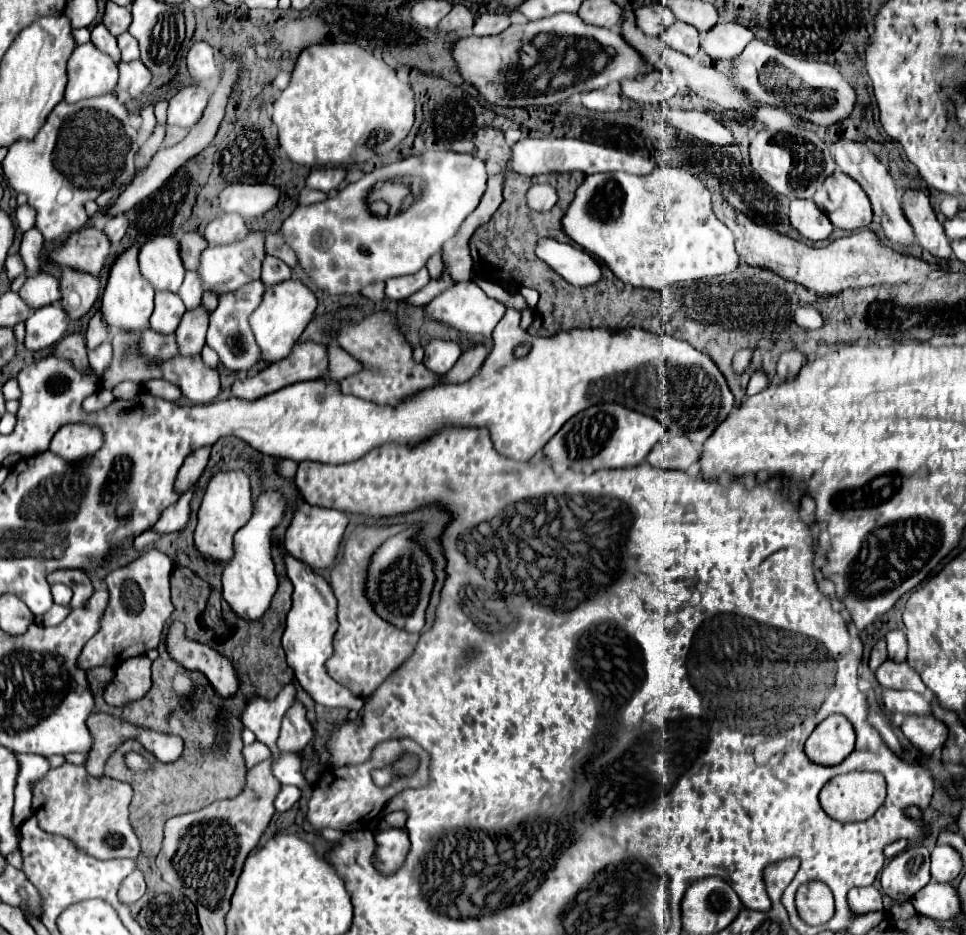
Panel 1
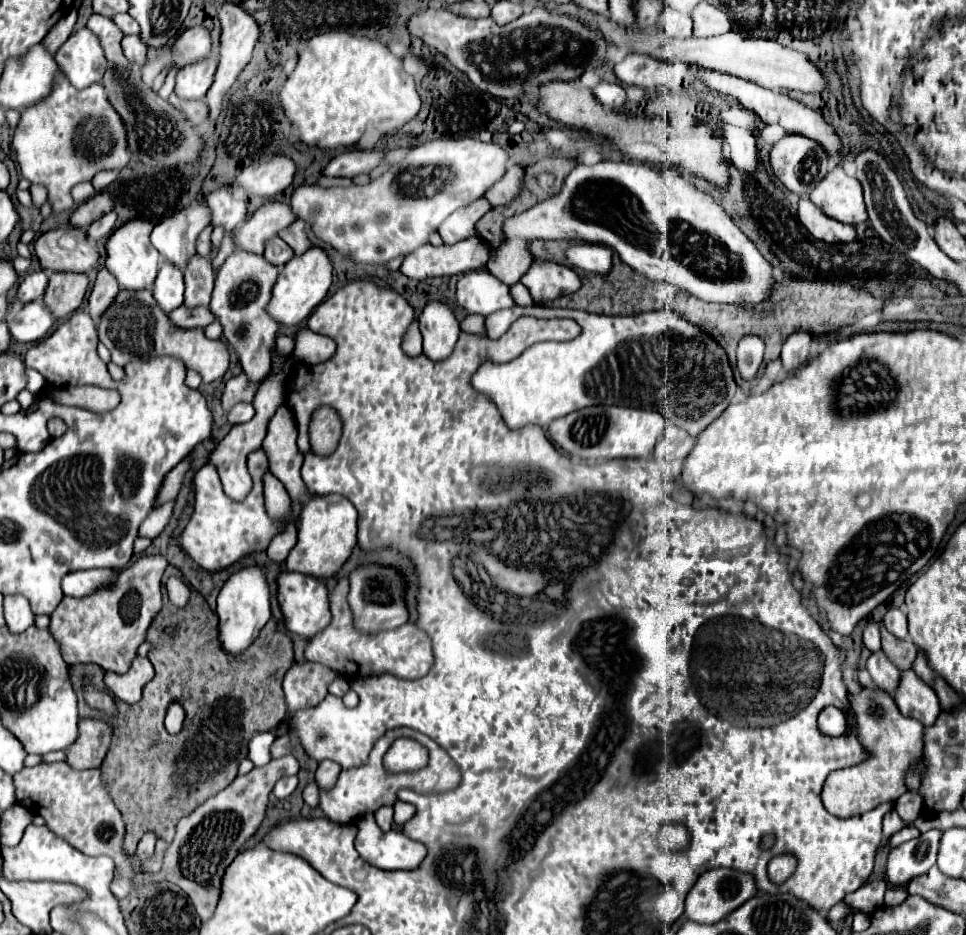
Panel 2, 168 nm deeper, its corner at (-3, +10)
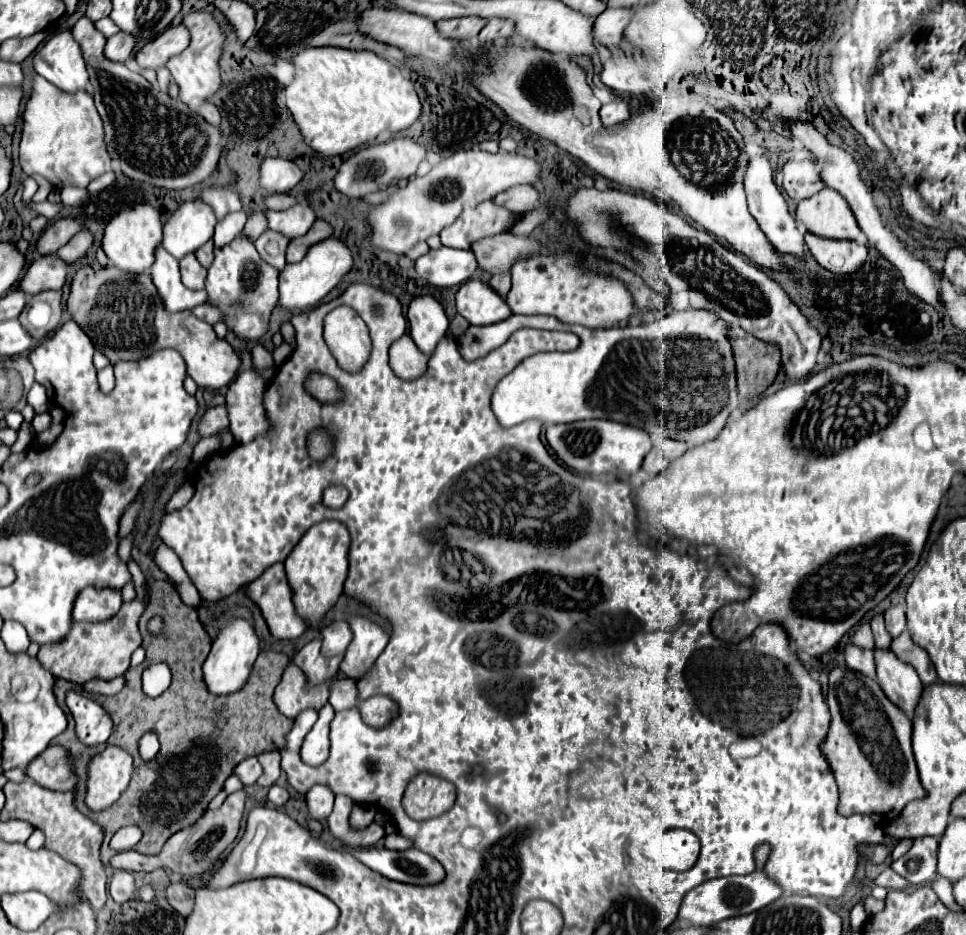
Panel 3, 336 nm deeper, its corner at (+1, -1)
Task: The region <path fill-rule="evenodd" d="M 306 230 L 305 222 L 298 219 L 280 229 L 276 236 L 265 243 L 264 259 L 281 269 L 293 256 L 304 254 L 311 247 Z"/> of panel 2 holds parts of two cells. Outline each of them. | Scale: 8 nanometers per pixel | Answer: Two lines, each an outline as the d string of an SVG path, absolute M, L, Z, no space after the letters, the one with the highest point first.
M296 219L286 228L280 229L277 232L277 236L288 244L295 256L301 256L311 247L306 230L305 222Z
M277 235L265 243L263 257L278 269L284 267L284 264L287 264L293 256L295 256L293 250Z

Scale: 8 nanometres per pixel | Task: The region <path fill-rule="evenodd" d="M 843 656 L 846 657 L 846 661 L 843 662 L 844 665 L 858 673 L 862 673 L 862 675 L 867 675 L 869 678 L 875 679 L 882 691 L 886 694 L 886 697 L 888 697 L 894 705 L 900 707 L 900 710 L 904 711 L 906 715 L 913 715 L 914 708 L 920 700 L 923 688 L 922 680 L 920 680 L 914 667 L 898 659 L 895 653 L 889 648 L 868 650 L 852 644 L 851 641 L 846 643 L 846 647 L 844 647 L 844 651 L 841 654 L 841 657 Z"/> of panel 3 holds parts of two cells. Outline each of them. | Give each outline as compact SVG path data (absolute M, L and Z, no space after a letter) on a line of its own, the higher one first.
M851 641L846 643L844 651L841 657L846 657L844 665L848 668L862 673L862 675L867 675L871 679L875 679L875 660L873 658L873 650L868 650L852 644Z
M875 648L875 680L886 697L906 715L913 715L921 697L922 680L909 663L896 657L889 648Z

